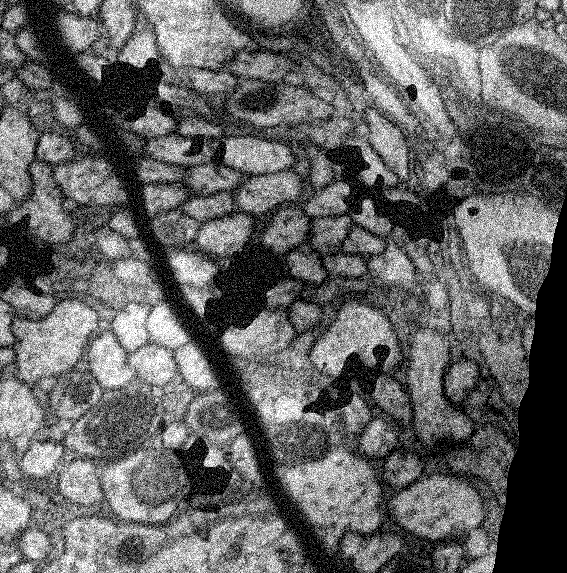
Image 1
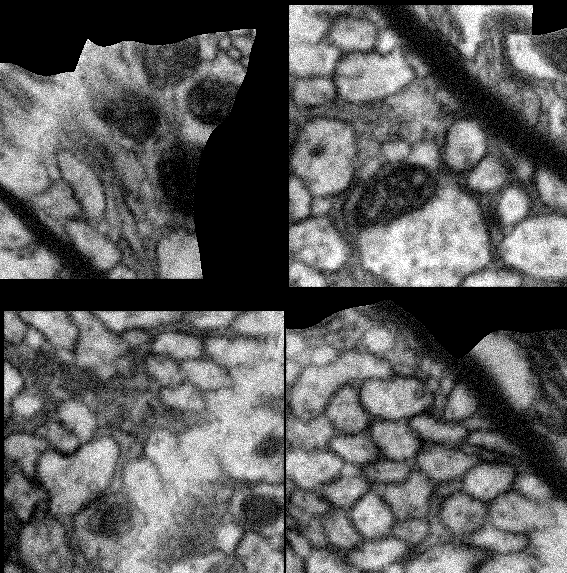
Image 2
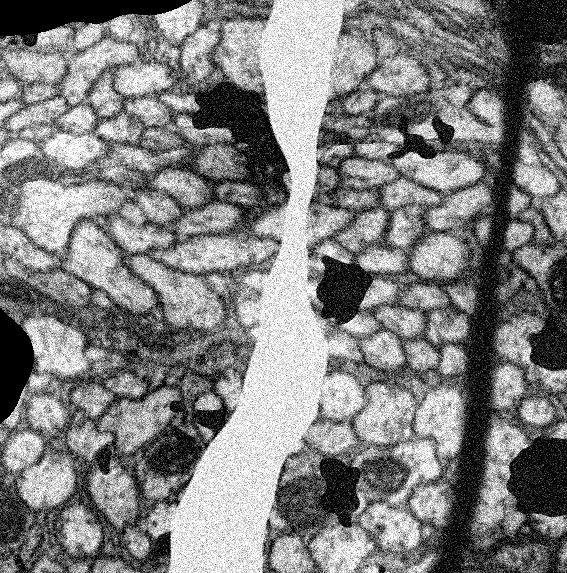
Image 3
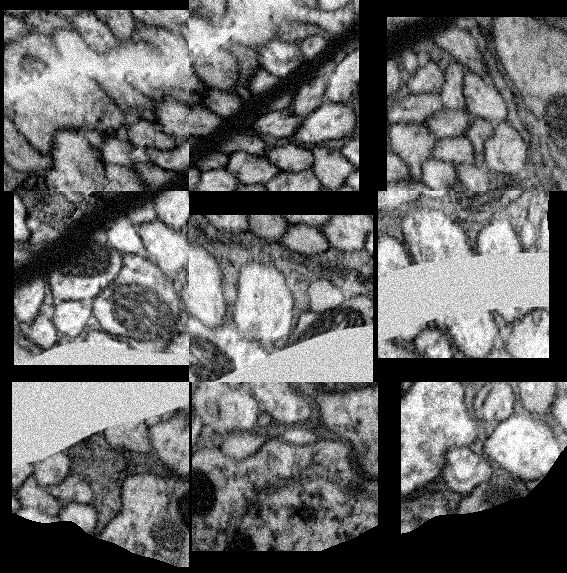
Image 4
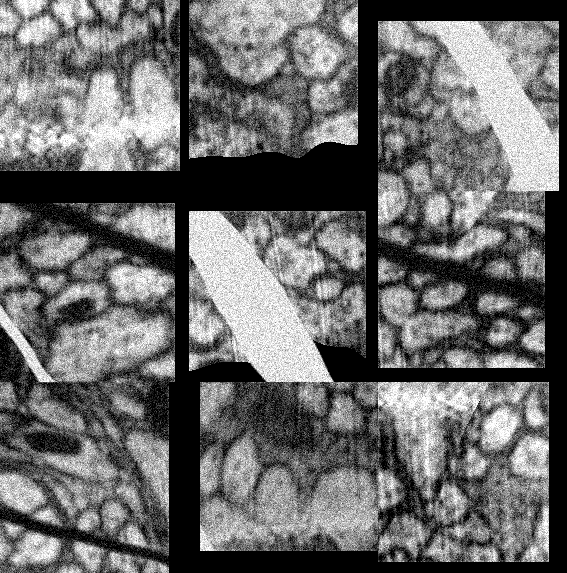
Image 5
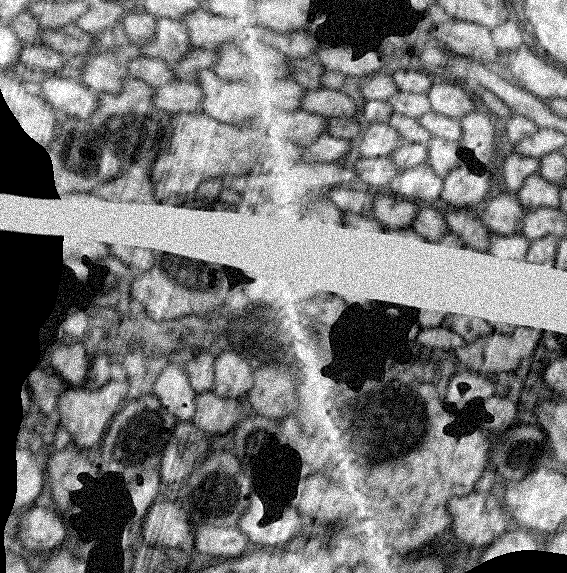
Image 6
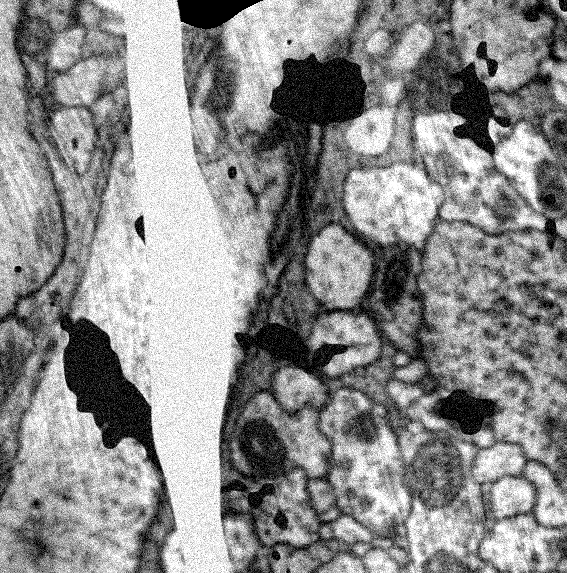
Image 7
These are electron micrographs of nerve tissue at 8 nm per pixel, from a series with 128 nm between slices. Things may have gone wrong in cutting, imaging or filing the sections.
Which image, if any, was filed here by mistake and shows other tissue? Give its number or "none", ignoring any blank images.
7

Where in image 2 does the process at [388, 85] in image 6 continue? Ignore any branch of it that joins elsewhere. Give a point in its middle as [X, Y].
[487, 481]

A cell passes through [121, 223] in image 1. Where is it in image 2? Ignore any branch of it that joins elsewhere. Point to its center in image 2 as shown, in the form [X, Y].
[180, 347]

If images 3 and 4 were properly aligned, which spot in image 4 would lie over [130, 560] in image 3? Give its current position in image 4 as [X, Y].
[33, 342]

